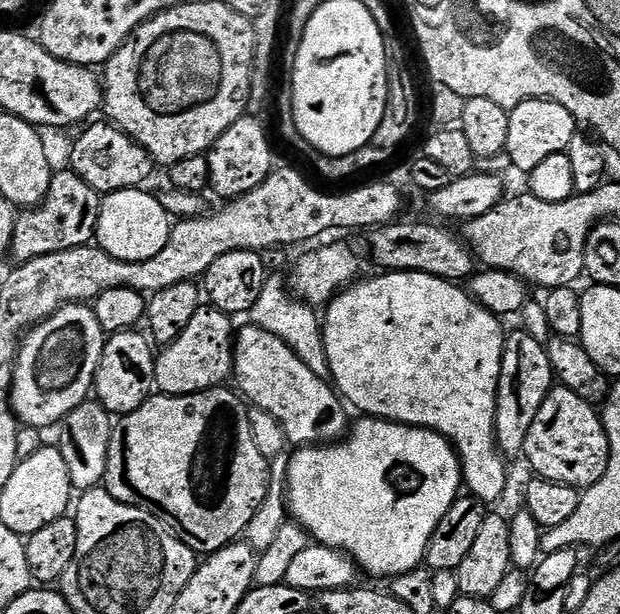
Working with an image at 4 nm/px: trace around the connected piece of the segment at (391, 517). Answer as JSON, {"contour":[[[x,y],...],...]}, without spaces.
{"contour":[[[363,415],[360,421],[350,426],[349,432],[339,440],[321,445],[309,445],[294,450],[287,462],[287,503],[289,513],[295,517],[312,533],[314,540],[321,545],[328,545],[330,549],[337,549],[340,553],[351,558],[360,570],[363,569],[371,577],[399,577],[402,573],[411,573],[418,565],[424,564],[429,547],[429,539],[433,539],[433,531],[437,531],[437,523],[445,519],[449,507],[461,496],[463,483],[463,465],[459,461],[459,452],[450,441],[446,441],[440,433],[431,429],[421,429],[417,425],[401,425],[397,421],[385,421],[381,417]]]}

